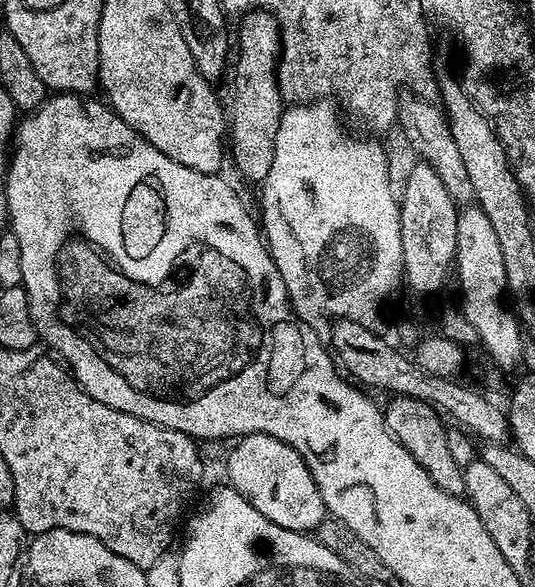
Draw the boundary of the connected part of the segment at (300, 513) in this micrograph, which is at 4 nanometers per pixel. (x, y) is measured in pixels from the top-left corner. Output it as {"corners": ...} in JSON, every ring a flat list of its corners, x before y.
{"corners":[[259,431,235,440,236,448,228,455,227,482,262,517,274,521,291,531,315,532,316,526,324,522,326,512,318,485,306,465,306,461,294,448]]}

